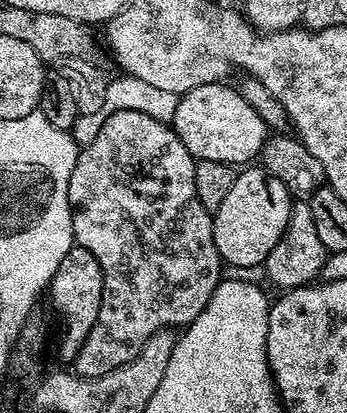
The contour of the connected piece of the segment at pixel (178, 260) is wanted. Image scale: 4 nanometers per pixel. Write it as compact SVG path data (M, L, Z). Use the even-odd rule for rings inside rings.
M120 109L114 115L104 117L100 122L98 135L94 135L94 143L83 146L77 152L74 171L70 171L70 187L68 188L68 202L72 208L72 235L75 244L86 247L94 259L98 259L98 267L102 267L104 286L102 287L102 307L98 307L98 319L94 319L94 327L90 327L90 335L86 335L86 343L78 351L74 362L75 372L82 377L101 377L118 367L128 365L138 351L142 351L142 343L154 335L154 331L165 327L187 327L210 303L210 295L220 286L222 280L222 262L218 255L218 247L214 247L214 231L212 230L213 214L202 203L196 194L194 175L196 174L196 158L182 147L182 139L172 129L171 124L158 119L150 119L150 115L142 115L142 111Z

